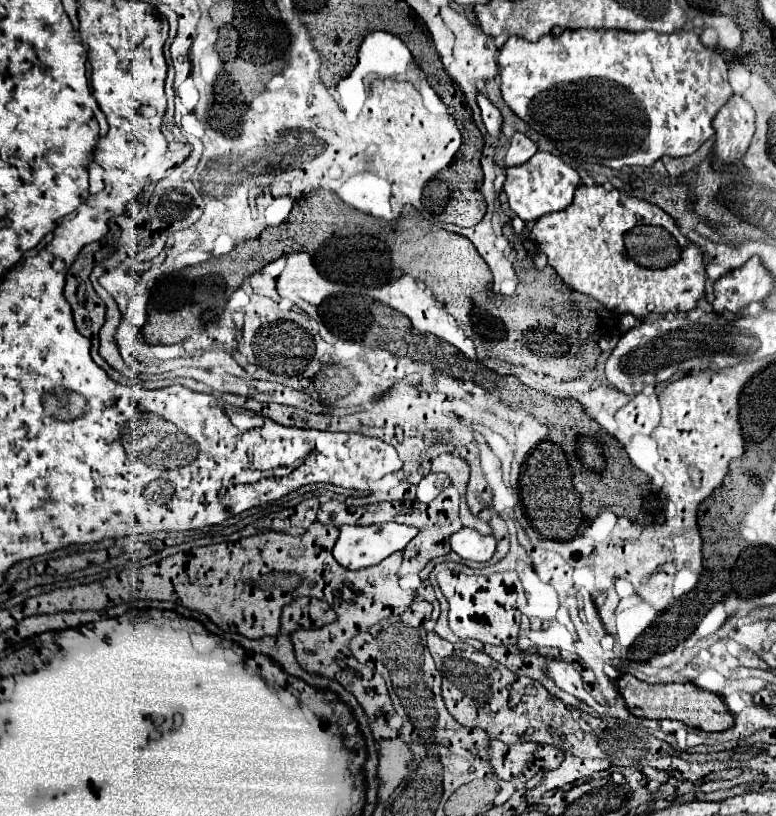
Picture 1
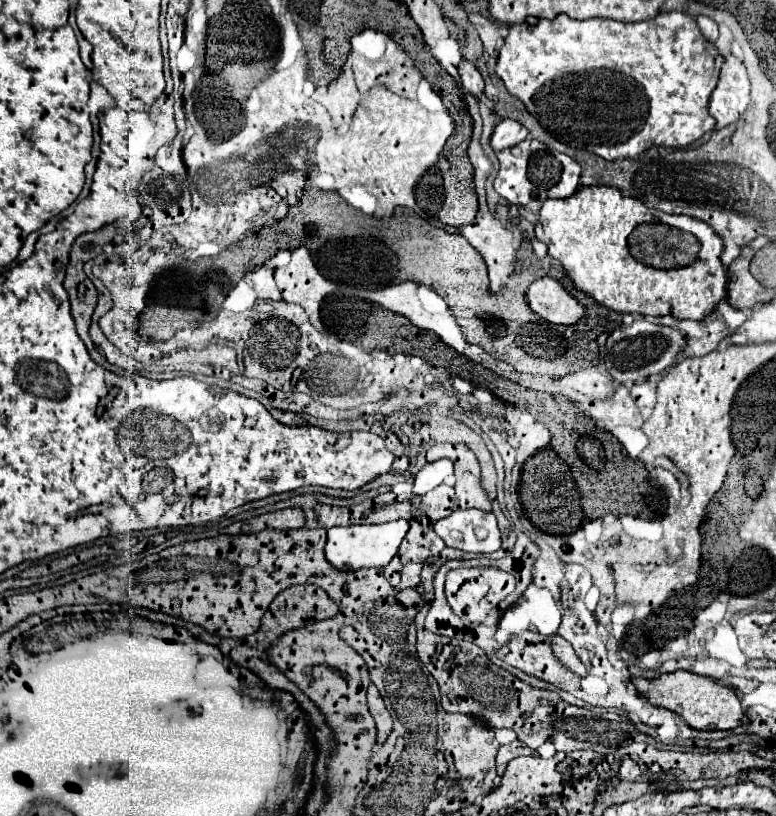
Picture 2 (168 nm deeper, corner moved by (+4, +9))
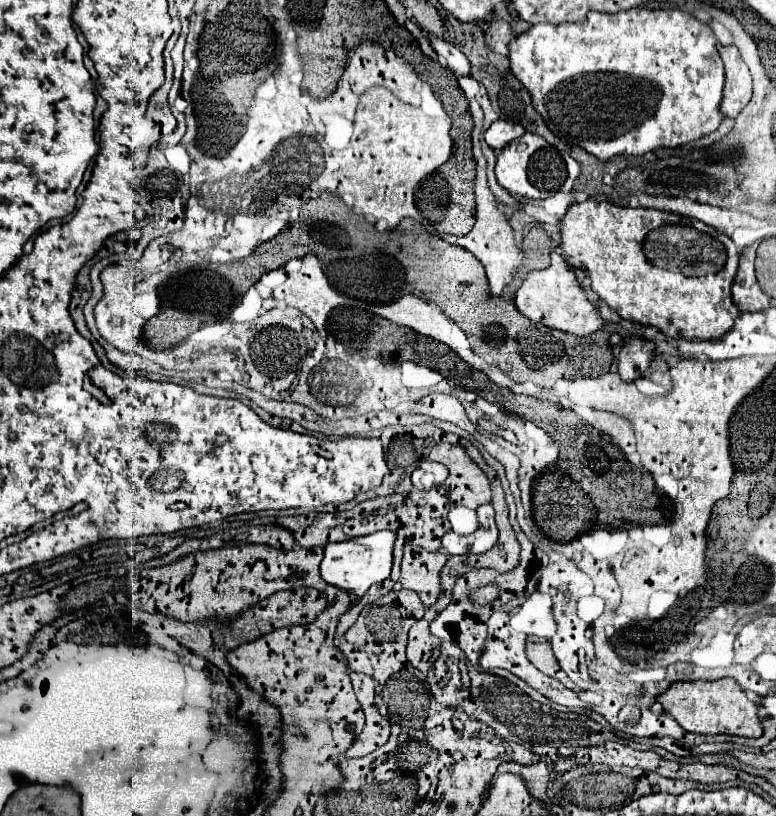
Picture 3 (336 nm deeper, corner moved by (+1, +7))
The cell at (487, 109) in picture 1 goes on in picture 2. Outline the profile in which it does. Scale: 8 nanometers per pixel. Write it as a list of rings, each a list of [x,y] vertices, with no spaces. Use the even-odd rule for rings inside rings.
[[[462,60],[458,64],[458,74],[462,78],[462,88],[464,90],[470,90],[474,96],[482,94],[484,92],[484,80],[480,76],[480,72],[476,70],[476,66],[468,60]]]

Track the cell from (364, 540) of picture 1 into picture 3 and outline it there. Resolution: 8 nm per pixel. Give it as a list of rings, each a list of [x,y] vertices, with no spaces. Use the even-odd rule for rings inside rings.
[[[381,530],[381,532],[357,536],[343,542],[329,542],[325,546],[325,558],[321,562],[321,578],[327,584],[339,586],[341,590],[353,592],[357,594],[357,598],[361,598],[369,590],[369,586],[389,578],[395,540],[397,540],[397,534],[393,530]]]

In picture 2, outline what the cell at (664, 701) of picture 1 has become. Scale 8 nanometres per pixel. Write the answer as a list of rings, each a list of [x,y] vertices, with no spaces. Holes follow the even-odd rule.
[[[676,670],[670,674],[662,674],[656,680],[646,680],[646,678],[634,678],[632,680],[638,692],[642,692],[650,704],[658,708],[666,708],[674,714],[678,714],[690,728],[696,730],[732,730],[736,726],[748,724],[748,716],[744,714],[738,696],[734,694],[732,688],[720,684],[714,678],[700,676],[694,672],[686,670]]]

